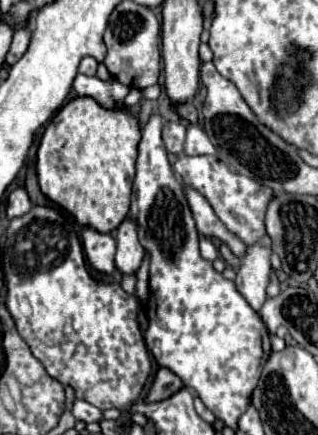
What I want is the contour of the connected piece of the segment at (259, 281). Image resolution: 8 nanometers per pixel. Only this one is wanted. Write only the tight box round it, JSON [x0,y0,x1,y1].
[234,237,272,311]

